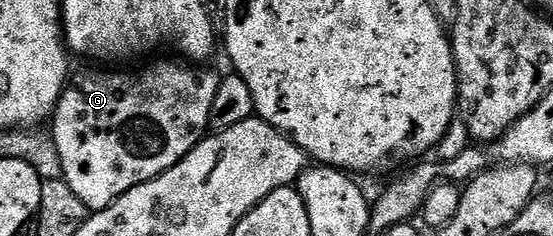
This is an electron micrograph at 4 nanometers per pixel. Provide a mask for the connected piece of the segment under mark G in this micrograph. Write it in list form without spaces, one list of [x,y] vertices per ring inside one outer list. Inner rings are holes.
[[[184,61],[176,62],[180,63],[156,63],[153,67],[148,67],[145,71],[138,72],[137,75],[111,75],[108,71],[92,71],[89,75],[78,76],[76,83],[74,79],[74,81],[65,86],[64,94],[61,95],[60,100],[56,103],[56,110],[52,113],[50,134],[54,145],[58,149],[58,157],[62,161],[64,183],[70,185],[70,189],[74,189],[78,201],[82,201],[82,205],[86,205],[89,212],[95,213],[106,209],[115,199],[122,197],[130,189],[134,189],[138,185],[142,185],[146,181],[166,173],[174,165],[178,165],[178,161],[182,161],[182,157],[190,154],[198,146],[200,140],[205,138],[206,132],[209,130],[210,113],[214,109],[214,93],[218,93],[221,76],[219,74],[215,75],[212,71],[204,71],[199,79],[196,76],[195,69],[192,68],[195,66]]]

